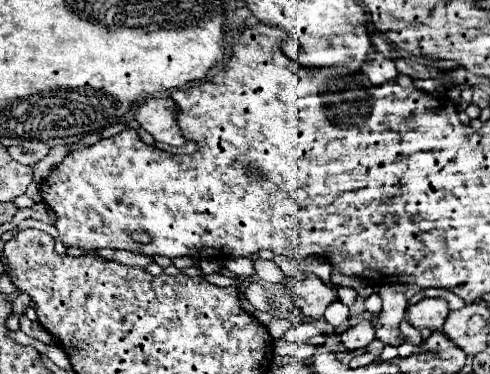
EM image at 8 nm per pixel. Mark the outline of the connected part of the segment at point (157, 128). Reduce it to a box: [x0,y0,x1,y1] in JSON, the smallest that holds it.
[136,98,186,146]

